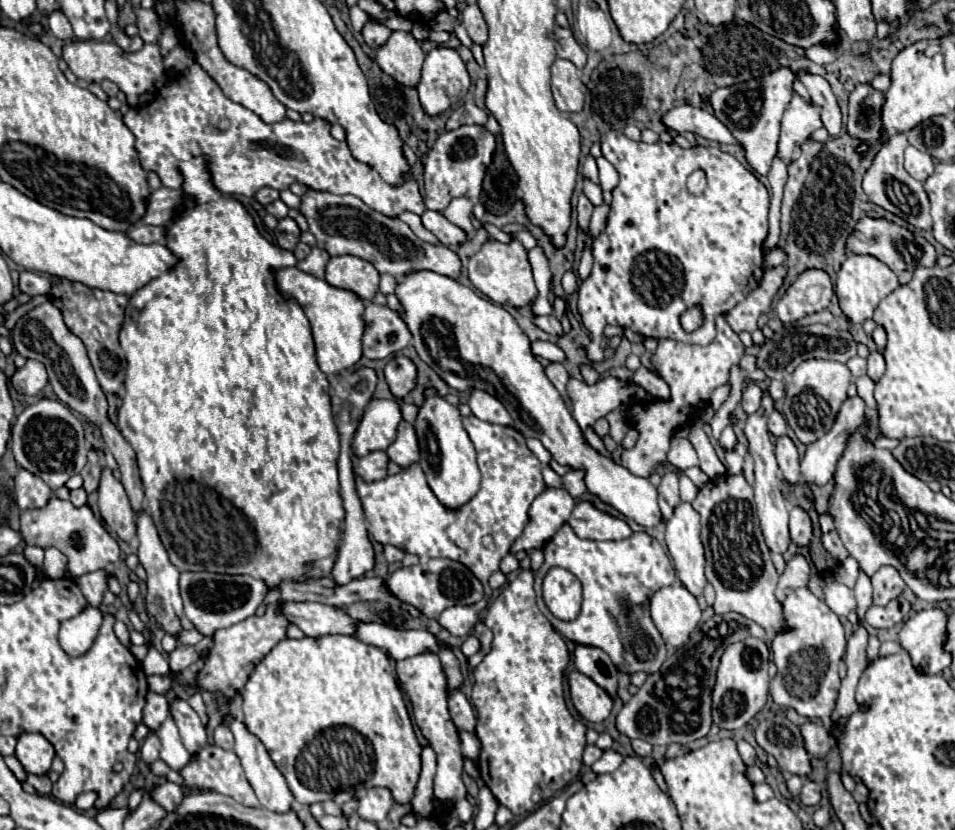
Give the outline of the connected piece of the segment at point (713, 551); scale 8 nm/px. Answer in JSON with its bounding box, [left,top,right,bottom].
[692,475,786,635]

